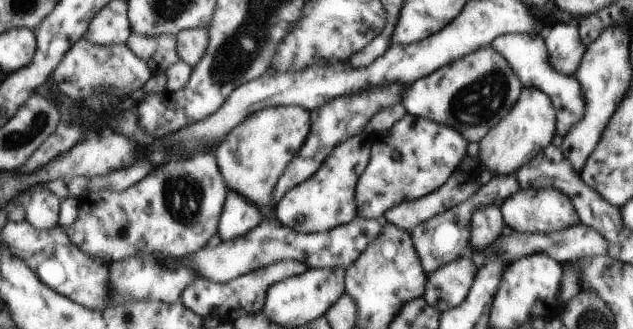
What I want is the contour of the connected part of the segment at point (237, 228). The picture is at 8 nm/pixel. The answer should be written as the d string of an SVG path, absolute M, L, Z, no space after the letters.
M230 191L230 201L226 201L226 213L222 213L222 233L217 233L222 241L234 241L248 236L262 223L261 209L241 193Z

